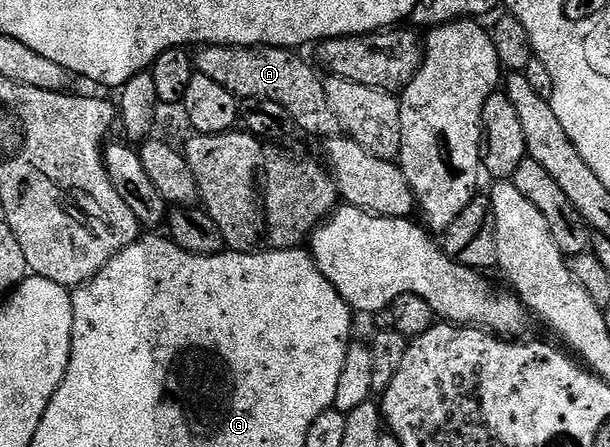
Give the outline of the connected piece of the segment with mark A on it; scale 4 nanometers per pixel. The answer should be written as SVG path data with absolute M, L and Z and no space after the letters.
M209 44L197 52L200 53L194 56L195 71L218 82L218 86L225 90L230 90L237 100L278 102L278 106L283 106L290 113L290 118L294 118L301 133L309 132L312 136L323 138L341 135L342 125L326 98L321 73L295 51L287 48L239 48Z

